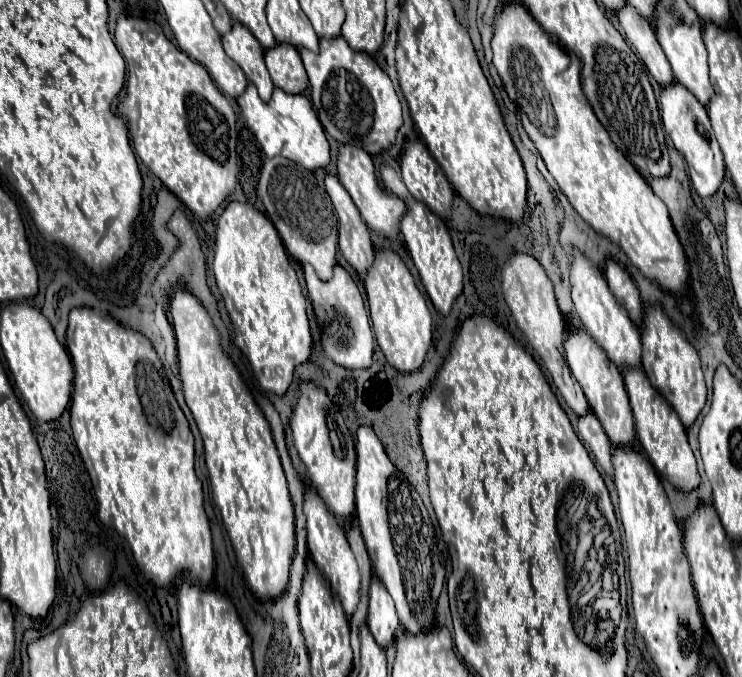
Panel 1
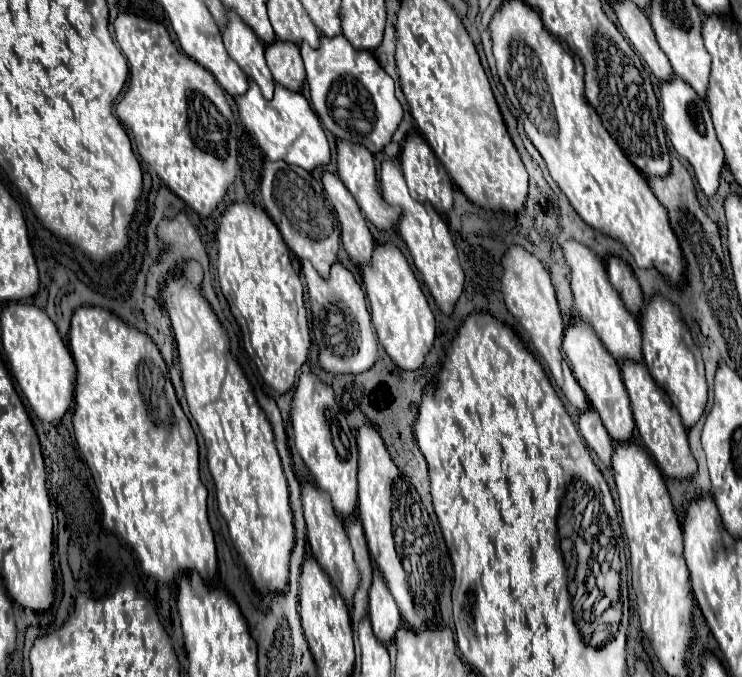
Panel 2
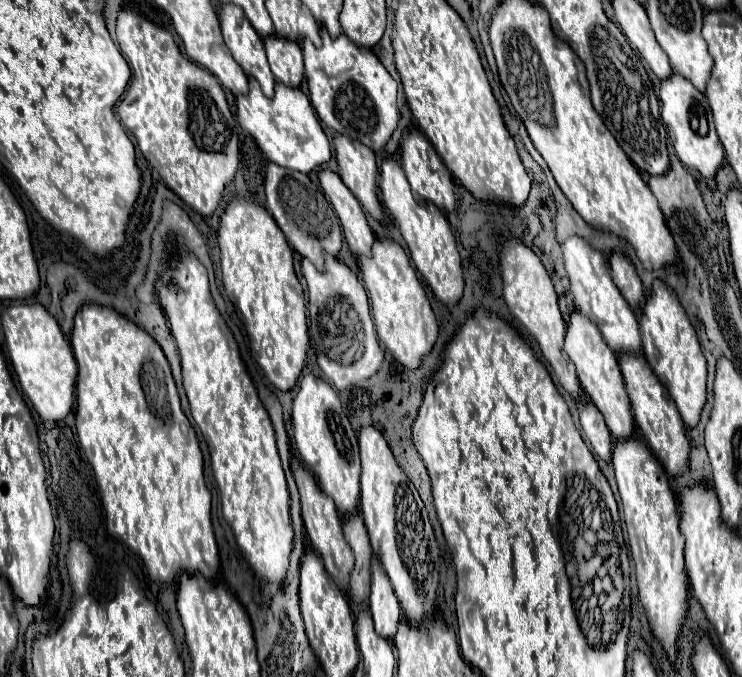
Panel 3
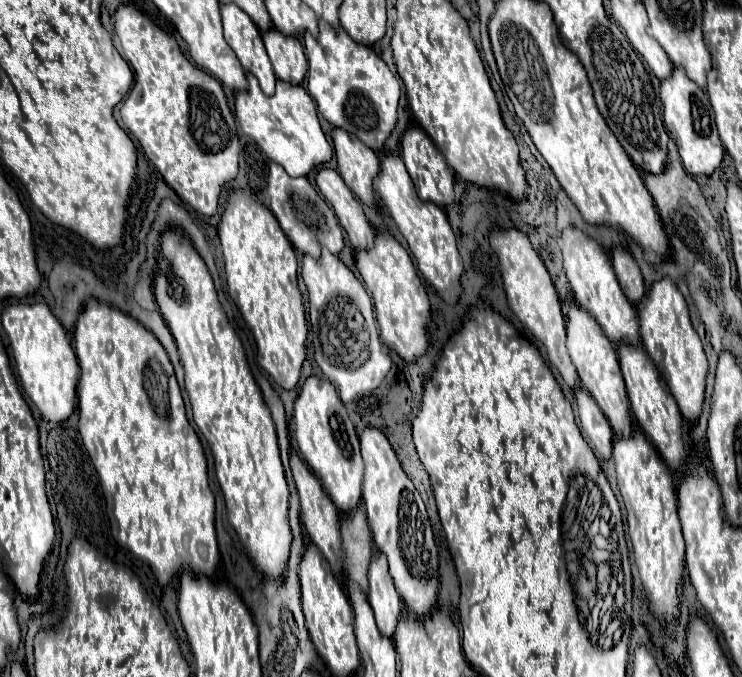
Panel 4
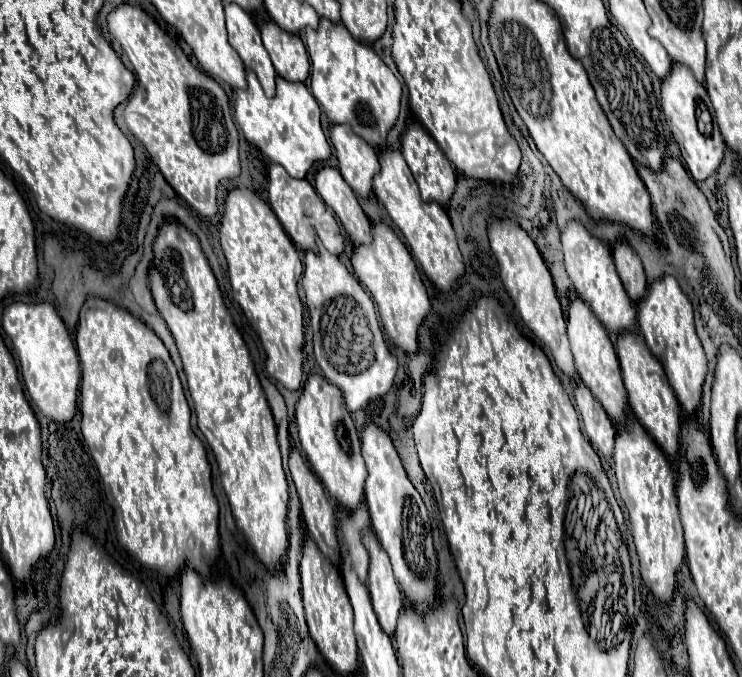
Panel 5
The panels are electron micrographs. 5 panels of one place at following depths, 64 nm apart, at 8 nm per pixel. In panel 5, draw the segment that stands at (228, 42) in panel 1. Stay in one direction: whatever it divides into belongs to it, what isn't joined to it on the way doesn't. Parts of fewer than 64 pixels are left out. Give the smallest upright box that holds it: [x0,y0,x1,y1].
[226,4,276,96]

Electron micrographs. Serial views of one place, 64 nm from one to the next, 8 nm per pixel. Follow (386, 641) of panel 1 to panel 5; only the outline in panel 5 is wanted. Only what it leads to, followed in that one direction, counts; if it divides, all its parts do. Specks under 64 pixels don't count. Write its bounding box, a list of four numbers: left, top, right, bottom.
[364,530,402,636]

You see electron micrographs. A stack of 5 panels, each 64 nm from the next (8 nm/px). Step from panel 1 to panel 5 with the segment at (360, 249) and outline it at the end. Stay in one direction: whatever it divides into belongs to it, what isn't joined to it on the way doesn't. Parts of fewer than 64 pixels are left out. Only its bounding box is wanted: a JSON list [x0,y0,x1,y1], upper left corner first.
[316,168,372,246]

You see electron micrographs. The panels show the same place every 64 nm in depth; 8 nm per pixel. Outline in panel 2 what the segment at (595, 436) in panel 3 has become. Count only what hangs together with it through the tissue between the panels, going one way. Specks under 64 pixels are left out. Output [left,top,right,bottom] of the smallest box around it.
[578,408,612,468]

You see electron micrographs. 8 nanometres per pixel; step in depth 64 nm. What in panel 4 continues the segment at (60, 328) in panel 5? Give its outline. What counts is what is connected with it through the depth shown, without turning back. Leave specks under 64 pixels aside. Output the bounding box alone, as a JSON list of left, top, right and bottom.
[2,304,80,420]

